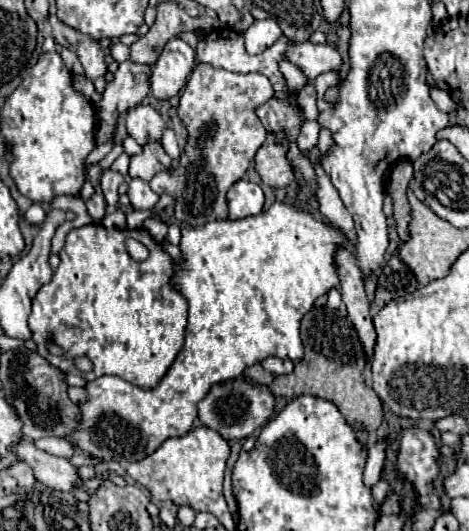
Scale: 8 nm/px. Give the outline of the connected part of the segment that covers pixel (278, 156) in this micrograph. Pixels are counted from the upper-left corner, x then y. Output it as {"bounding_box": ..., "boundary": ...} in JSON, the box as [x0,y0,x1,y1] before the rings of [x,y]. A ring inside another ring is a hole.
{"bounding_box":[255,133,295,187],"boundary":[[[269,133],[255,155],[255,171],[269,187],[287,187],[295,179],[293,167],[287,161],[289,143],[283,133]]]}

